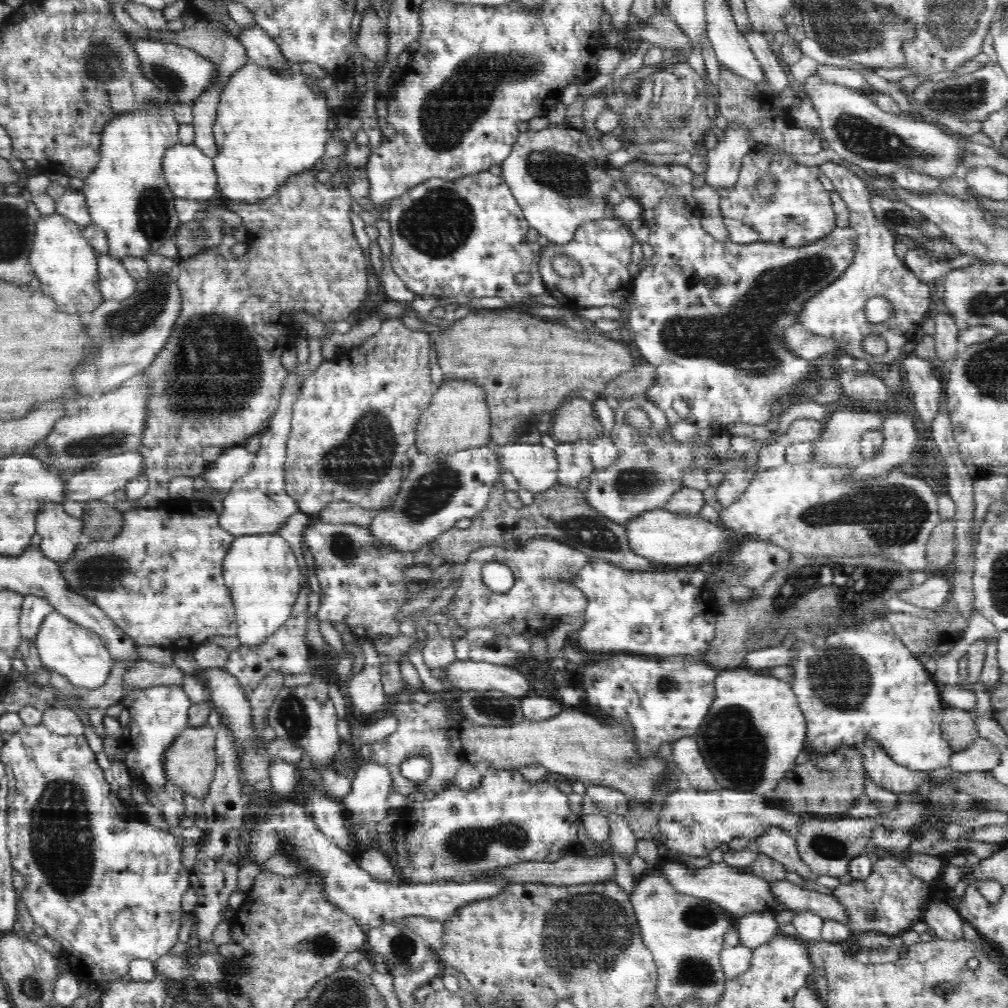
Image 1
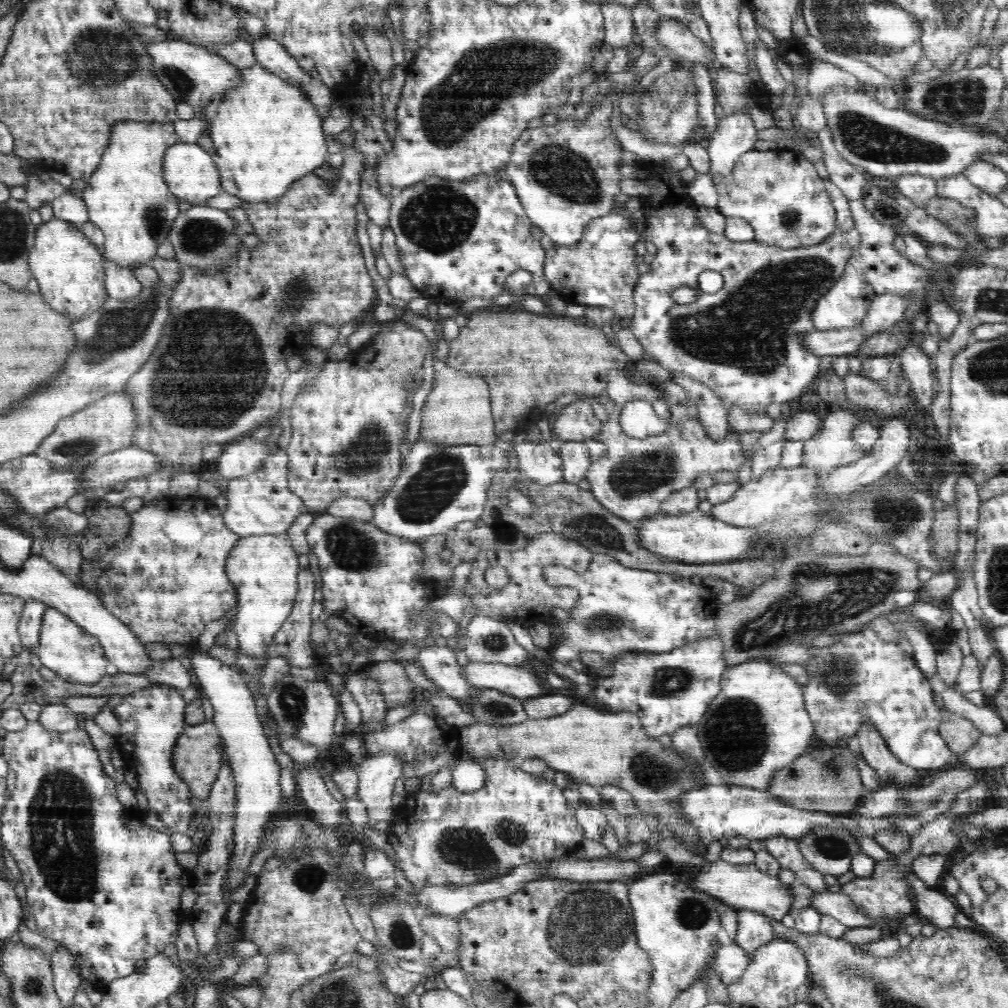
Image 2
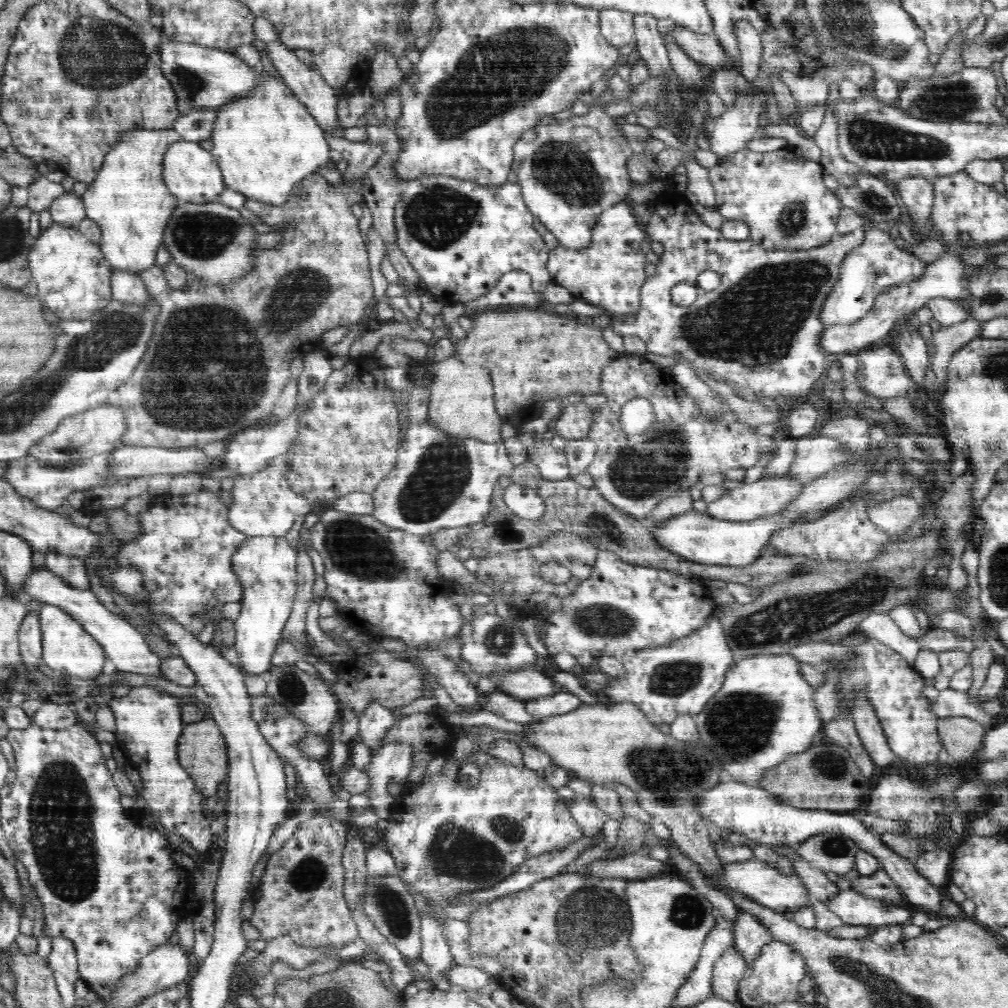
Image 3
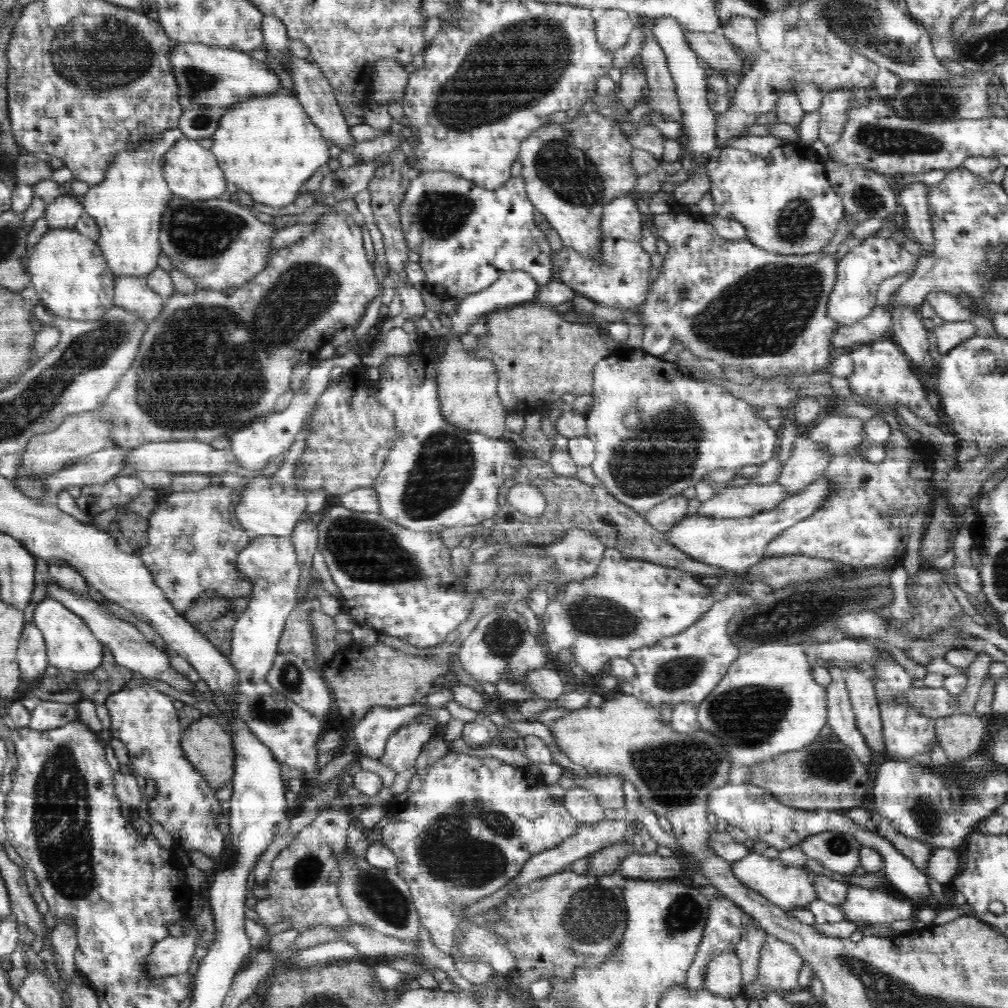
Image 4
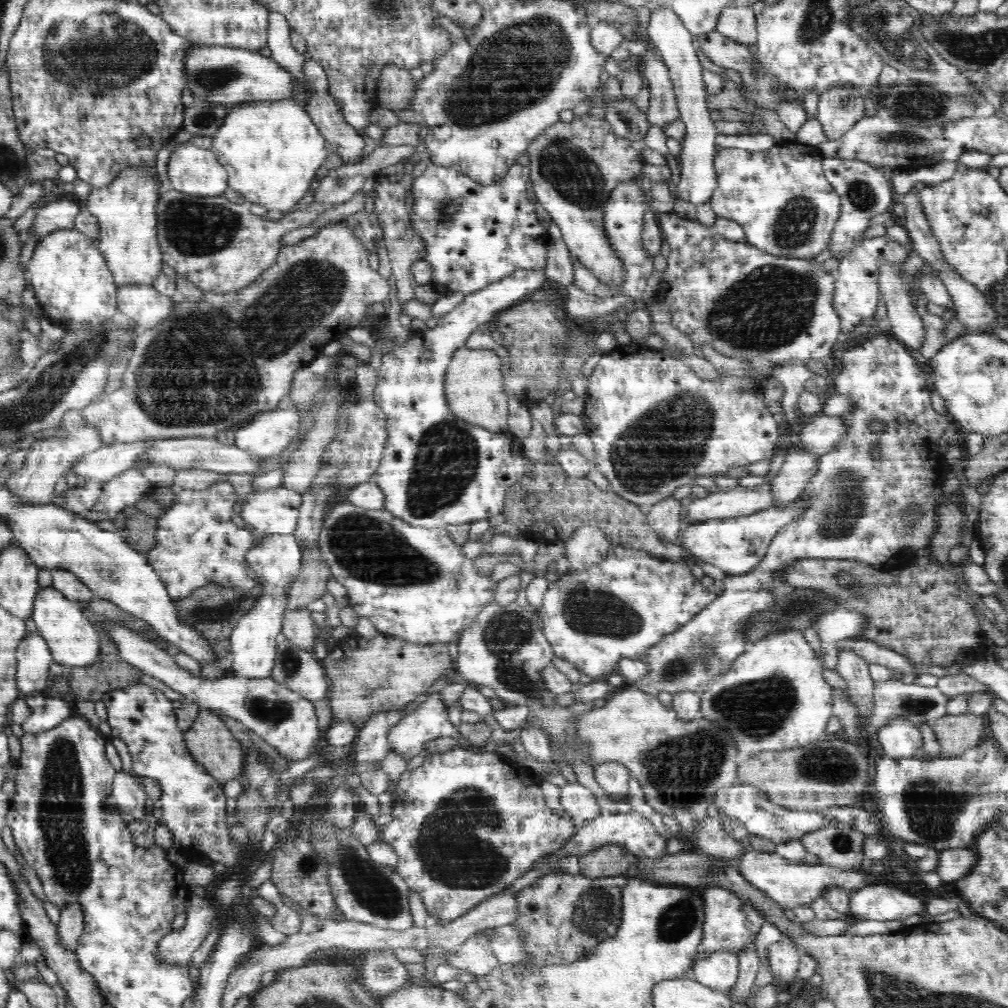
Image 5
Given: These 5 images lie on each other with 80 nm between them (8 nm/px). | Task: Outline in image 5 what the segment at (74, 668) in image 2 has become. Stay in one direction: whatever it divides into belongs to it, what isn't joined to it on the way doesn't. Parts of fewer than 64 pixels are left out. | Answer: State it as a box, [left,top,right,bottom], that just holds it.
[33,585,99,667]

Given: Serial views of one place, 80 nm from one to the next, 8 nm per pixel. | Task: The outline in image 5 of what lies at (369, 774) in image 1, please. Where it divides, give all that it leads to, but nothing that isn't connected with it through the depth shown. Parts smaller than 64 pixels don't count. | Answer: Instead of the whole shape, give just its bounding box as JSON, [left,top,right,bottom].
[388,692,464,761]

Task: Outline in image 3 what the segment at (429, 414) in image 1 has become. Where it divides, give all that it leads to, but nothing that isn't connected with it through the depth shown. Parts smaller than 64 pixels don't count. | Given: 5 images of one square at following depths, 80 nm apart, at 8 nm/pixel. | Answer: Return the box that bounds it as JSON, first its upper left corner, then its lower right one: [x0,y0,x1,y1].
[429,353,502,443]

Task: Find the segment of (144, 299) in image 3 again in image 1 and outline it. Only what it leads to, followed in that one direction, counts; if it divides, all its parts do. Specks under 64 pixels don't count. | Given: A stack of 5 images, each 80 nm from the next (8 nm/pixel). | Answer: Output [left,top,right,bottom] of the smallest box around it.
[98,255,136,302]

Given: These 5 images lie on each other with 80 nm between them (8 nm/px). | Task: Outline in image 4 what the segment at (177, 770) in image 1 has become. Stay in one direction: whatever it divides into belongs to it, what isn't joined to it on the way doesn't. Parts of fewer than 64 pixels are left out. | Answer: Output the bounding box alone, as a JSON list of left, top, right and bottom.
[181,715,234,791]

